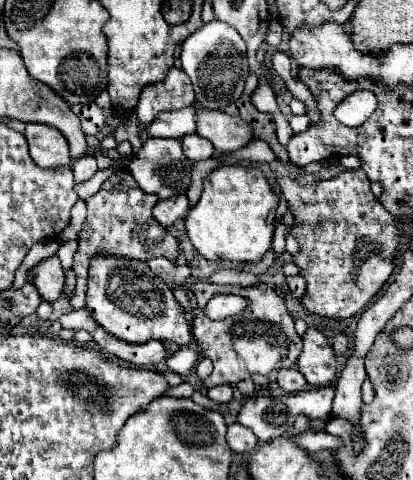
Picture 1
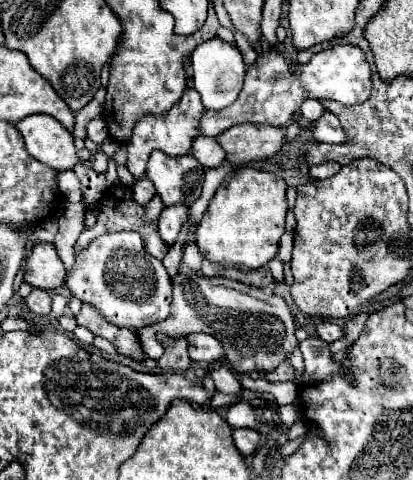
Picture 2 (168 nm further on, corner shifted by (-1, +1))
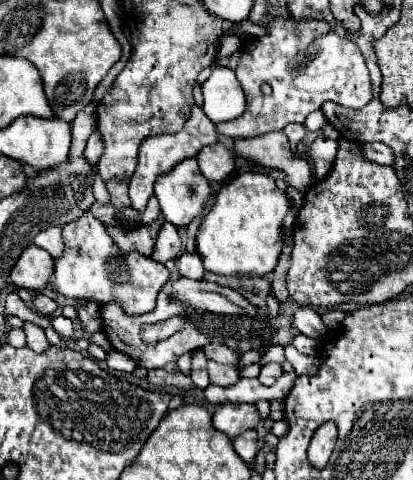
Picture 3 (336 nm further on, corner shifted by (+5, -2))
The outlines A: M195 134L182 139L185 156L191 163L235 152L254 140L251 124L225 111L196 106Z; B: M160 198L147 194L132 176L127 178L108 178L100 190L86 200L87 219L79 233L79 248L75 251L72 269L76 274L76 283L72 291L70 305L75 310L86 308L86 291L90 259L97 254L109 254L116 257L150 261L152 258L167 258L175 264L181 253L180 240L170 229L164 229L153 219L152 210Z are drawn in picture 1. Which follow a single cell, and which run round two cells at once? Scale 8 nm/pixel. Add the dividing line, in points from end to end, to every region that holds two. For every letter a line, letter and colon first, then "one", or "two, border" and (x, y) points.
A: two, border (196, 133), (204, 137), (212, 145), (217, 155)
B: one

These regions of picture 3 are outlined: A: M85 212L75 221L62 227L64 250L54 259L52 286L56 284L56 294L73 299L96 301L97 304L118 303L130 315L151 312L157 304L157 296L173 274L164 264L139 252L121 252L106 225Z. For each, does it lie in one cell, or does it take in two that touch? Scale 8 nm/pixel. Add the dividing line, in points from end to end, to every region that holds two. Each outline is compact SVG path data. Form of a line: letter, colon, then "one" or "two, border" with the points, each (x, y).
A: one

